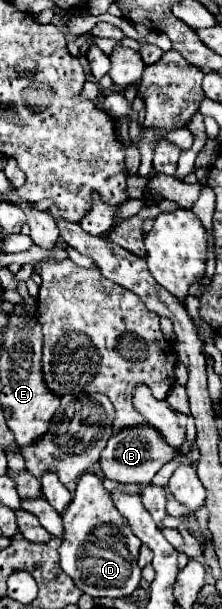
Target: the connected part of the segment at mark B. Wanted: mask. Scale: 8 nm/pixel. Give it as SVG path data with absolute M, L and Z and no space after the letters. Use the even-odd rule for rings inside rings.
M145 422L145 426L129 426L129 430L121 430L121 434L113 434L107 442L107 448L101 452L99 464L103 476L109 480L129 482L129 484L149 484L157 474L157 470L163 464L171 462L177 456L177 452L179 450L173 450L173 446L169 446L165 438L161 438L159 430L153 430Z

